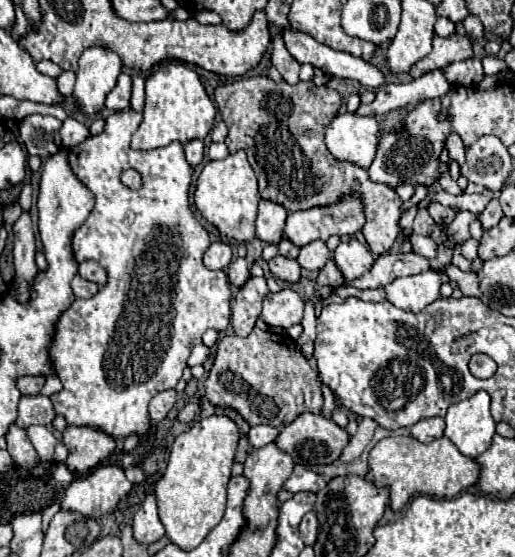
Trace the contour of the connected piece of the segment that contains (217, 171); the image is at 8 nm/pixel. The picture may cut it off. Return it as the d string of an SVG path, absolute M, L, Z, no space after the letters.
M241 150L237 154L229 154L225 160L207 162L197 178L195 208L227 238L235 238L239 242L249 242L255 238L255 218L259 200L261 196L257 192L255 172L247 162L245 152Z

